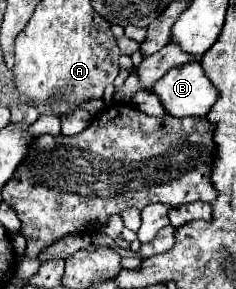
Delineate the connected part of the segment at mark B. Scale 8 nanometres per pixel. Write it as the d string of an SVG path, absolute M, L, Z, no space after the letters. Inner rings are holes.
M199 62L171 68L153 84L153 92L159 96L163 108L175 118L203 118L219 98L217 88L211 86Z

